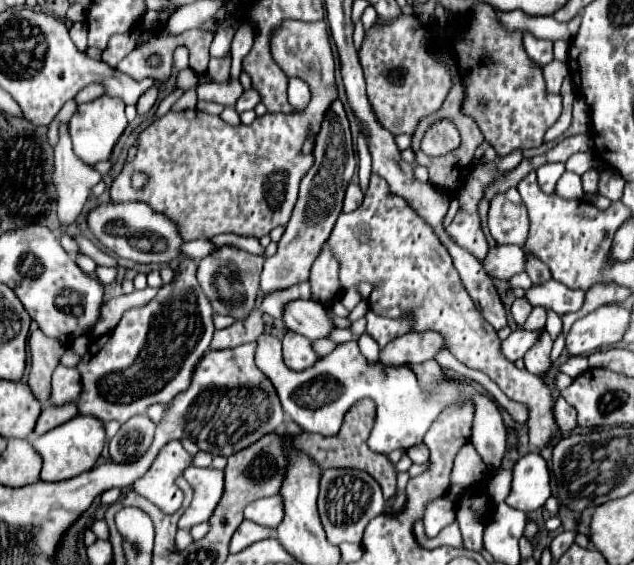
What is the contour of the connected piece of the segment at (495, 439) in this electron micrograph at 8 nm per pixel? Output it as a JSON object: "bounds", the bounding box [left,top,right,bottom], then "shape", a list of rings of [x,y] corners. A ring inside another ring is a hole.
{"bounds":[256,334,506,470],"shape":[[[262,334],[258,338],[256,366],[276,386],[284,414],[288,414],[306,432],[334,436],[340,430],[344,414],[352,408],[352,404],[362,398],[372,398],[376,404],[376,418],[374,418],[374,428],[368,438],[368,446],[380,454],[390,454],[396,448],[410,448],[410,446],[420,444],[424,434],[432,426],[434,418],[440,414],[440,410],[448,408],[450,404],[470,402],[474,406],[472,444],[488,468],[492,470],[500,468],[500,462],[504,456],[504,440],[506,440],[504,438],[506,428],[502,424],[500,408],[492,398],[476,392],[466,380],[442,382],[440,386],[434,388],[434,392],[424,392],[414,370],[410,370],[408,366],[388,368],[380,362],[370,364],[362,356],[356,340],[338,344],[334,352],[320,358],[316,366],[296,372],[284,366],[280,340],[268,334]]]}

